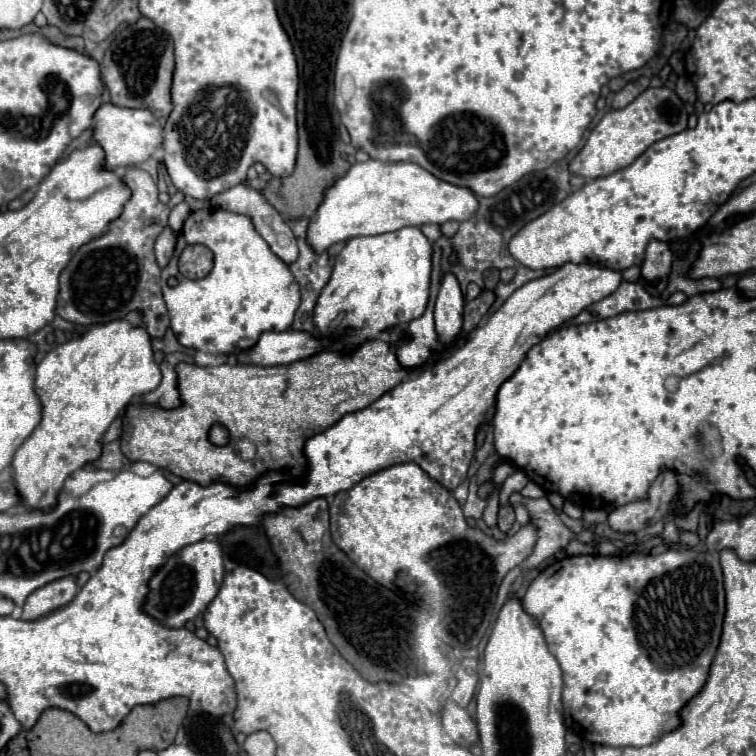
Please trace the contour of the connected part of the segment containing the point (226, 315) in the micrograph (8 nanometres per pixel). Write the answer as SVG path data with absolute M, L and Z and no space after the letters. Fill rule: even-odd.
M199 209L187 217L183 229L179 231L175 253L169 265L161 273L163 299L167 303L171 329L177 341L183 347L197 349L211 355L235 355L243 349L253 347L265 329L277 329L277 331L289 329L289 325L293 323L295 311L299 307L299 287L291 285L293 281L295 279L289 267L269 249L267 241L255 231L255 225L251 223L251 219L247 219L247 215L239 215L237 211L223 211L223 209ZM195 243L209 247L215 255L213 269L203 279L187 279L177 269L181 251L187 245L195 245Z

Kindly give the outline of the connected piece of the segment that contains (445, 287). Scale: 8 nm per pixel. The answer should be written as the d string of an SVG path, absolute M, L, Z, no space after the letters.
M447 271L443 273L437 303L435 303L435 329L443 343L451 343L463 325L463 293L457 277Z

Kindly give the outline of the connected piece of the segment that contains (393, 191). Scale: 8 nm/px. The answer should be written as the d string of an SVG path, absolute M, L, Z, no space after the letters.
M369 159L355 163L345 177L325 191L325 201L317 209L307 231L307 241L317 253L329 249L337 241L361 235L383 235L403 227L421 227L427 223L441 225L445 221L467 221L479 209L479 199L467 187L455 187L417 163L379 163Z

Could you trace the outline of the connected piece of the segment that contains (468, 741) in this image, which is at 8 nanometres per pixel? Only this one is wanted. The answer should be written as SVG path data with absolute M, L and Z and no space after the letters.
M449 701L443 709L443 731L453 739L453 743L459 743L461 747L471 747L479 741L475 721L453 701Z

